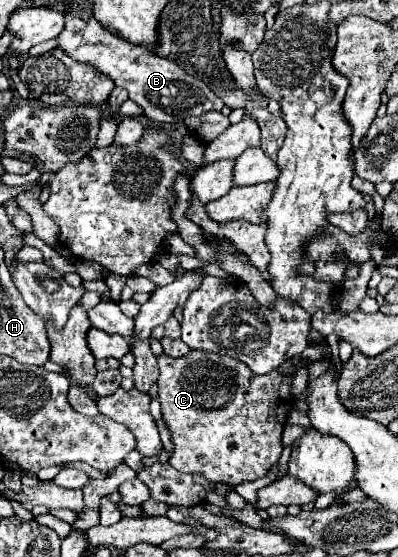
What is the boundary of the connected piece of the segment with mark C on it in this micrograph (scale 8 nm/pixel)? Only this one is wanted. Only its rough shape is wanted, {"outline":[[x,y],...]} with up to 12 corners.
{"outline":[[208,351],[160,355],[168,463],[266,477],[292,375]]}

